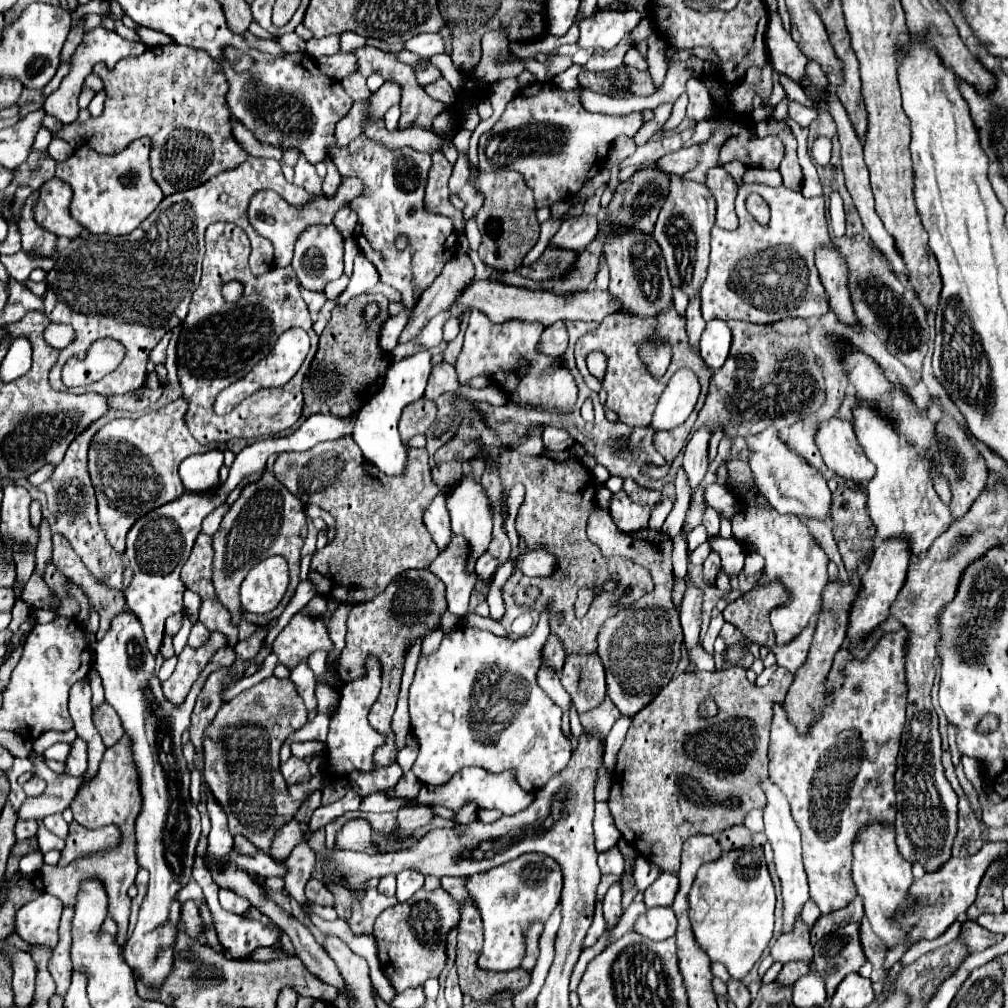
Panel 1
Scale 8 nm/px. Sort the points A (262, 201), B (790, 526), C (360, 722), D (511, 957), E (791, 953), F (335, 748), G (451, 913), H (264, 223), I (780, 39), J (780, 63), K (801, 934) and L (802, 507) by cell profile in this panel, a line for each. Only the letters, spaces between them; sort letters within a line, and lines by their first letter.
A H
B
C F
D
E K
G
I J
L

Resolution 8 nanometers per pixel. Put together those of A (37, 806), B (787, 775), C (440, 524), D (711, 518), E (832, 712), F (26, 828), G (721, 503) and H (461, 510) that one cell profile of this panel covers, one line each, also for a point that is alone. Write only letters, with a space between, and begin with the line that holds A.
A
B E
C
D
F
G
H

